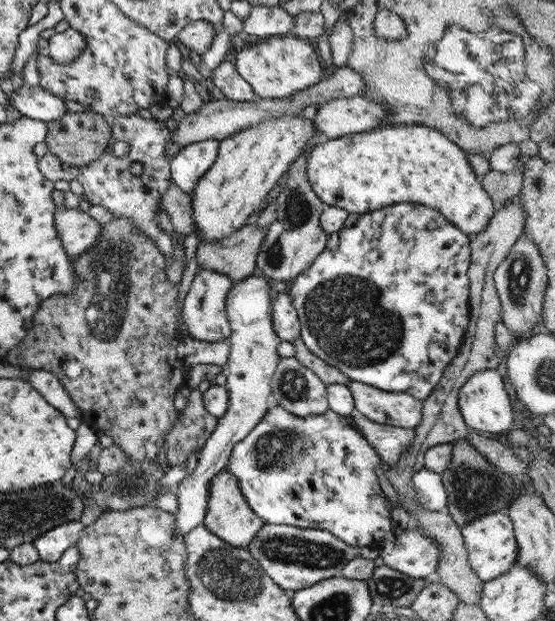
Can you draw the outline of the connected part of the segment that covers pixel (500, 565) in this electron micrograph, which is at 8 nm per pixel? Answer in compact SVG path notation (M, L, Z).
M504 512L486 513L482 517L470 519L466 526L460 528L465 549L467 550L467 563L472 572L480 581L490 581L504 573L507 573L514 565L518 556L518 547L513 535L510 518Z

